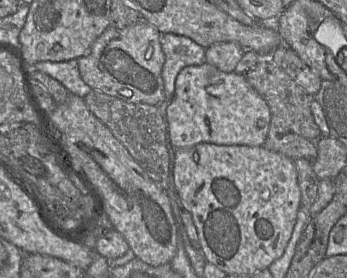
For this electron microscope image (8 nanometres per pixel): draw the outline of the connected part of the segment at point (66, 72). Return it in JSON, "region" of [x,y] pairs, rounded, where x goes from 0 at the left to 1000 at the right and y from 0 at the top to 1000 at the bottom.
{"region":[[[225,212],[184,223],[121,219],[104,227],[89,252],[130,263],[167,288],[202,338],[245,353],[265,317],[231,273]]]}

